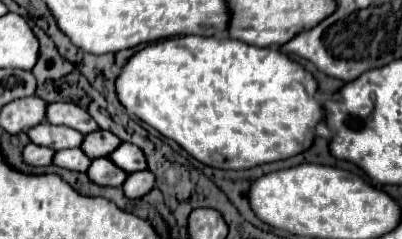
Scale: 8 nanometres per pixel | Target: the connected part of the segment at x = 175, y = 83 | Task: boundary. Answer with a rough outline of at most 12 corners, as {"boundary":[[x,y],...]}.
{"boundary":[[177,36],[125,64],[129,112],[199,162],[309,150],[317,80],[277,48]]}

